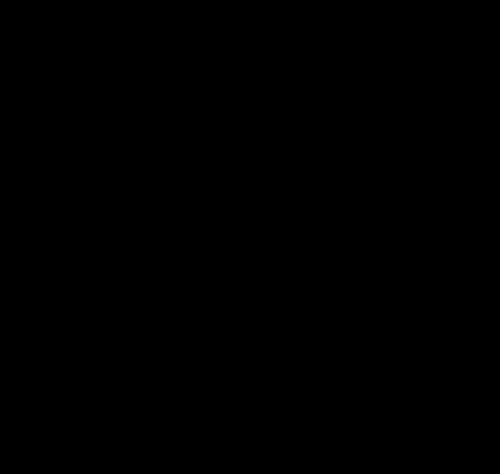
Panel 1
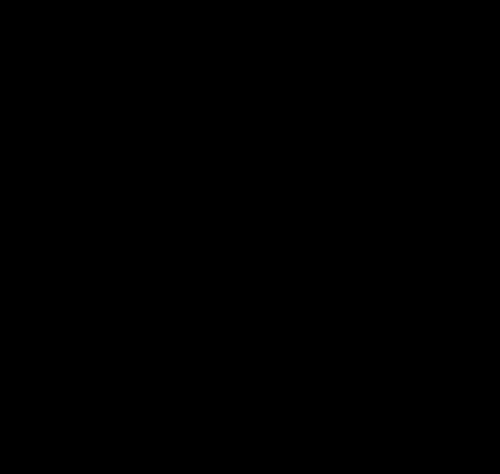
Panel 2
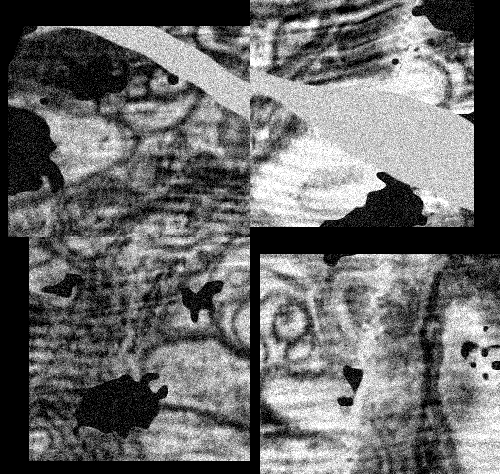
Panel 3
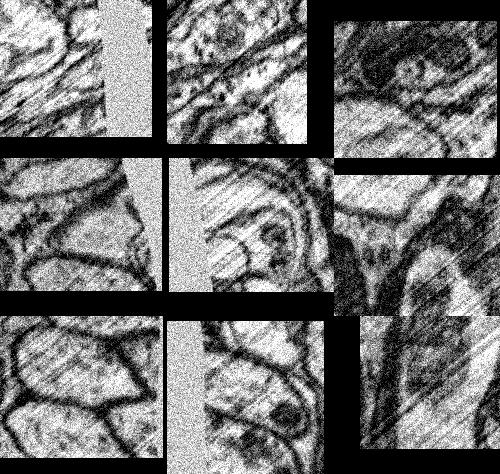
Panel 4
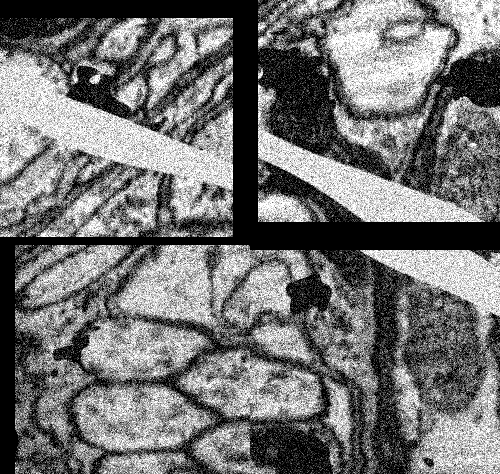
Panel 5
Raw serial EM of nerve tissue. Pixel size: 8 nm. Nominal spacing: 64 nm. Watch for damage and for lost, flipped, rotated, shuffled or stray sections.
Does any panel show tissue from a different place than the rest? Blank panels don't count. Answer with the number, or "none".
none

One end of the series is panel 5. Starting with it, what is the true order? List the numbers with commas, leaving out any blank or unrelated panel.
5, 4, 3

